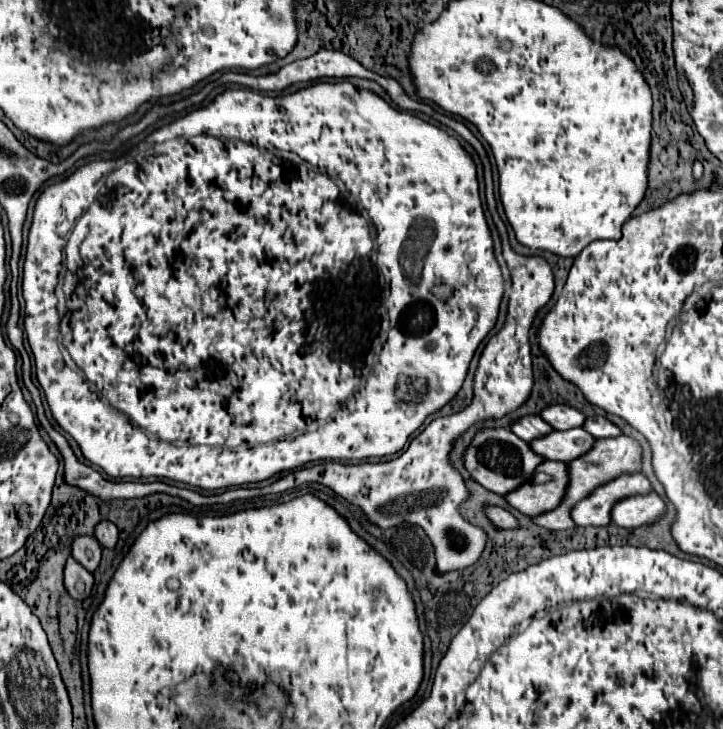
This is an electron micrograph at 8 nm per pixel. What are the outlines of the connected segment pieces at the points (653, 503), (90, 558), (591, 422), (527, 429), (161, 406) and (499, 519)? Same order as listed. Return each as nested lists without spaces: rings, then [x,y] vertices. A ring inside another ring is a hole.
[[[655,492],[633,494],[619,500],[611,510],[611,522],[623,528],[639,528],[655,522],[665,510],[663,500]]]
[[[77,536],[71,544],[71,554],[81,566],[93,572],[101,560],[101,546],[93,536]]]
[[[605,416],[587,418],[583,424],[583,430],[589,432],[593,438],[613,438],[613,436],[621,434],[621,430],[615,424],[611,424]]]
[[[523,416],[523,418],[519,418],[519,420],[515,420],[511,424],[511,432],[517,434],[525,442],[531,442],[531,440],[535,440],[539,436],[545,436],[551,430],[553,428],[547,422],[543,422],[539,416]]]
[[[316,80],[312,83],[316,84],[277,98],[253,90],[227,90],[207,108],[195,110],[189,116],[176,120],[175,124],[157,128],[143,144],[125,156],[119,168],[116,168],[117,162],[113,157],[93,160],[91,164],[85,164],[75,174],[71,174],[67,180],[45,188],[45,192],[39,196],[23,266],[23,298],[27,312],[25,336],[35,356],[37,380],[47,396],[55,420],[77,440],[83,456],[89,462],[101,466],[109,476],[155,476],[185,482],[203,490],[217,490],[261,482],[273,474],[297,470],[307,462],[363,460],[395,454],[405,446],[407,438],[431,412],[443,408],[457,394],[467,376],[469,362],[477,346],[495,326],[503,298],[503,276],[493,256],[493,240],[481,208],[475,162],[469,158],[463,146],[441,128],[413,114],[405,114],[403,110],[391,108],[373,92],[357,90],[349,82],[329,84]],[[311,166],[315,166],[325,176],[319,176],[319,172],[315,172]],[[341,186],[361,200],[375,228],[379,262],[387,266],[385,282],[385,272],[381,270],[381,264],[377,264],[381,272],[377,278],[379,286],[367,288],[361,284],[361,258],[365,258],[367,250],[371,252],[369,228],[367,220],[363,220],[363,216],[345,202],[341,196]],[[419,224],[423,224],[423,230],[415,230]],[[63,250],[67,256],[67,276],[63,286],[67,308],[59,324],[55,288],[63,264]],[[61,332],[65,336],[63,344],[75,360],[79,372],[71,370],[63,360],[59,350]]]
[[[485,506],[485,514],[487,518],[499,526],[499,528],[517,528],[517,520],[513,514],[509,514],[507,510],[499,508],[499,506]]]

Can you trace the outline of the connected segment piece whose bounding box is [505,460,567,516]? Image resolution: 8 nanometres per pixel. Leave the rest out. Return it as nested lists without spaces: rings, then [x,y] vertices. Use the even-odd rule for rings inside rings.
[[[543,460],[537,466],[537,474],[549,474],[547,482],[525,482],[513,492],[505,494],[505,500],[525,516],[535,516],[555,508],[563,498],[563,488],[567,486],[567,466],[555,460]]]

